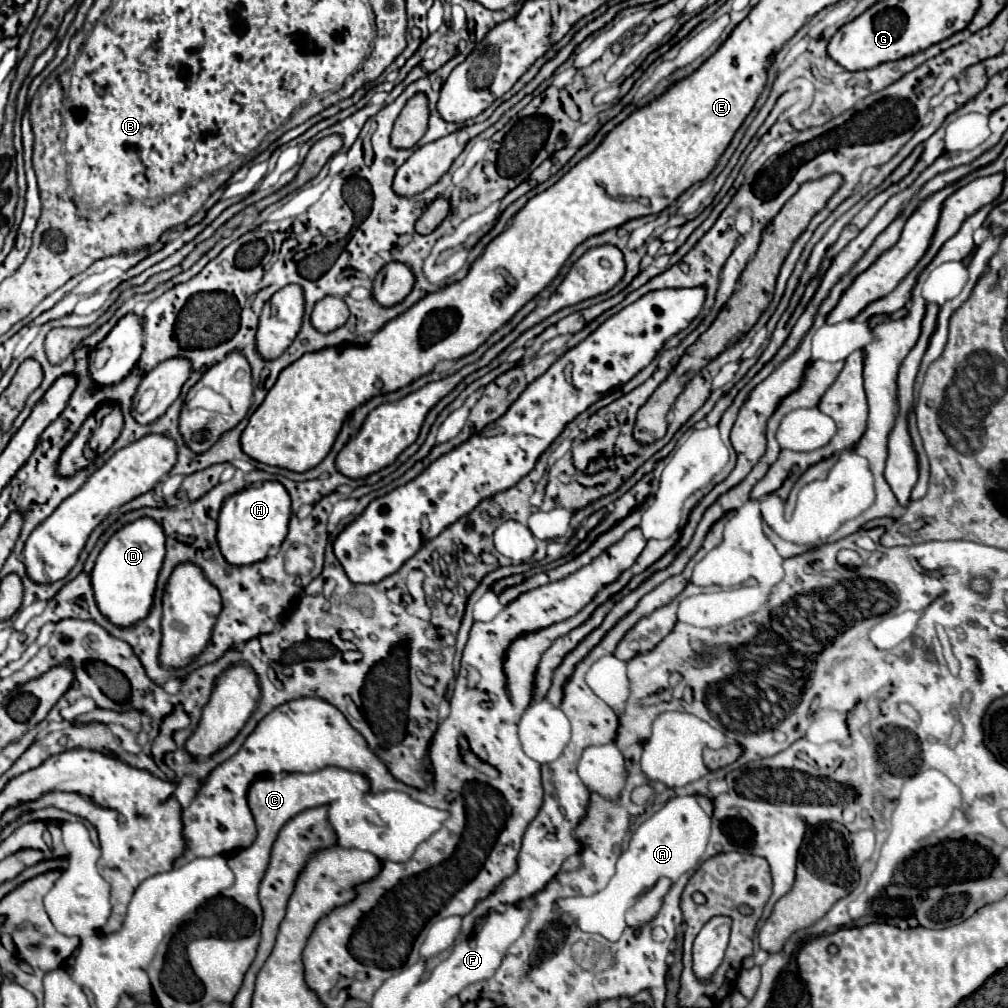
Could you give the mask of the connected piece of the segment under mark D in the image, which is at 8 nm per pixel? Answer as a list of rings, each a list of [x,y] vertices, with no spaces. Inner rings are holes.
[[[143,516],[135,522],[129,522],[109,538],[91,572],[91,584],[99,610],[115,626],[131,626],[149,614],[163,558],[165,534],[153,518]]]

